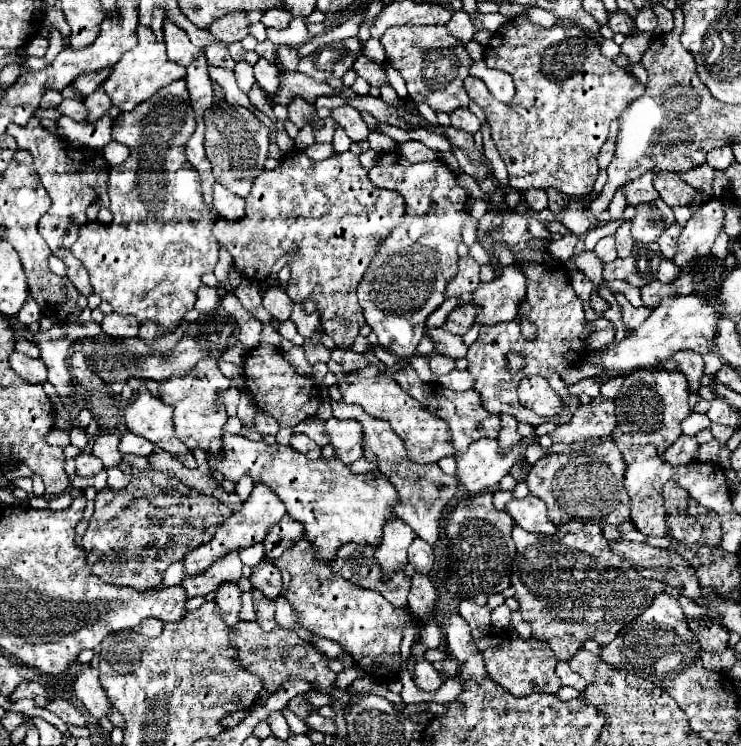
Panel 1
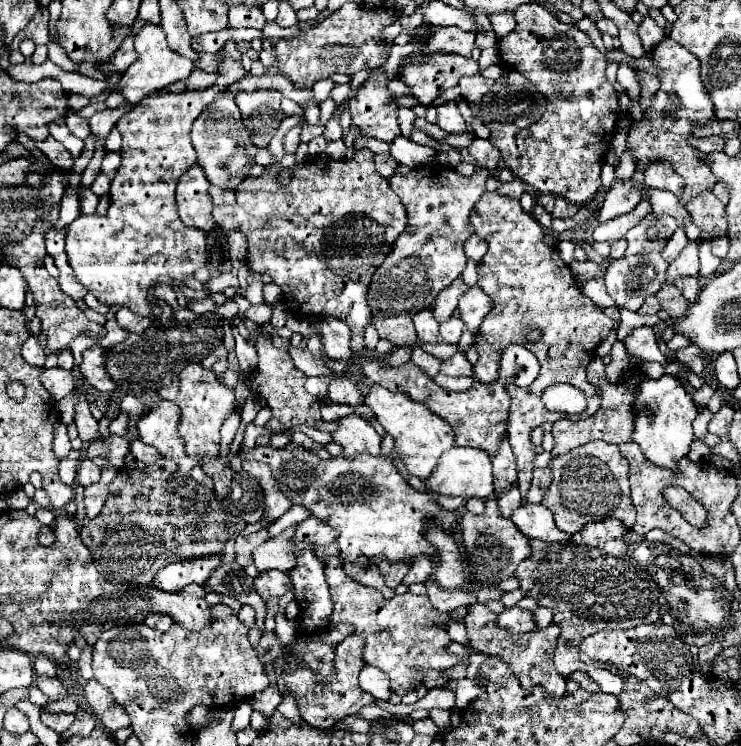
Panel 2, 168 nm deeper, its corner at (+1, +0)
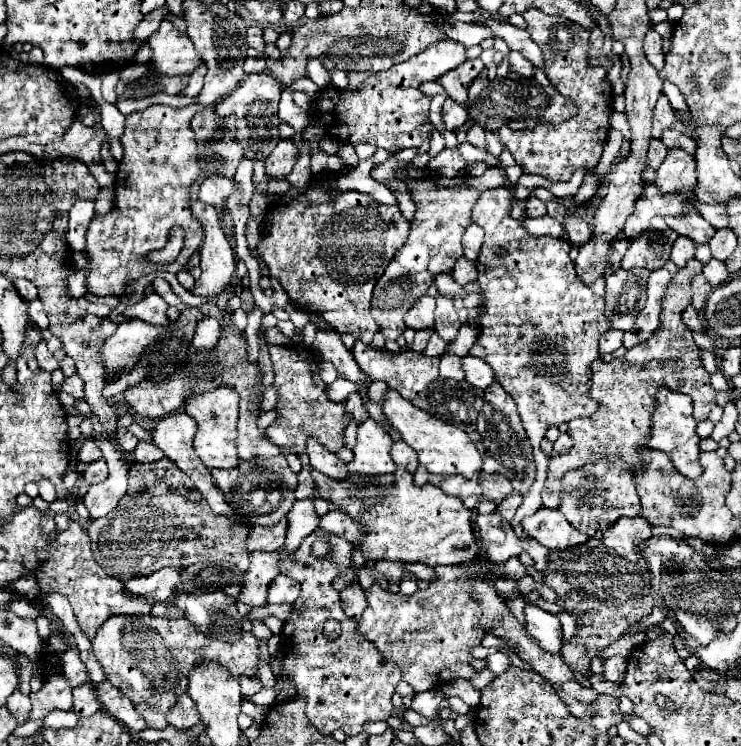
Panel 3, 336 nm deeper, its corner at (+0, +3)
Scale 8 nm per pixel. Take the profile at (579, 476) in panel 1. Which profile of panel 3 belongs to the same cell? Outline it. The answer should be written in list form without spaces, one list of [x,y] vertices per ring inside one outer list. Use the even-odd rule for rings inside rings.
[[[613,458],[611,462],[587,464],[585,468],[567,472],[563,484],[575,484],[575,488],[563,494],[559,512],[563,512],[563,516],[569,520],[571,526],[575,526],[579,532],[591,538],[603,536],[603,532],[623,516],[627,518],[639,516],[641,504],[633,484],[633,476],[627,472],[625,462],[619,458]]]

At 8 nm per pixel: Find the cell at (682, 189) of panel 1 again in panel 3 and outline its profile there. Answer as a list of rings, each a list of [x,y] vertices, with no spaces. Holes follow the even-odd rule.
[[[651,140],[651,146],[649,146],[649,154],[647,154],[647,162],[653,170],[659,168],[659,164],[663,164],[667,156],[667,146],[661,142],[661,140]]]

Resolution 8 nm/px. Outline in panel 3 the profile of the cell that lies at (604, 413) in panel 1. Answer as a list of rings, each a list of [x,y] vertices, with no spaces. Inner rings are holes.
[[[689,260],[685,268],[677,272],[667,288],[663,300],[661,324],[655,334],[641,346],[633,346],[625,356],[613,358],[611,362],[597,360],[593,364],[593,398],[599,402],[599,410],[591,418],[577,418],[569,422],[569,436],[573,438],[573,448],[569,454],[551,458],[549,476],[543,488],[543,506],[557,510],[563,496],[561,478],[569,470],[583,468],[589,462],[619,456],[627,462],[631,474],[635,474],[635,452],[645,448],[647,436],[651,436],[651,416],[655,412],[655,392],[665,386],[673,392],[689,394],[695,406],[695,420],[707,420],[711,408],[715,406],[715,390],[711,388],[711,376],[701,364],[701,354],[693,342],[691,330],[683,324],[681,314],[691,304],[691,280],[701,272],[703,264],[699,260]]]

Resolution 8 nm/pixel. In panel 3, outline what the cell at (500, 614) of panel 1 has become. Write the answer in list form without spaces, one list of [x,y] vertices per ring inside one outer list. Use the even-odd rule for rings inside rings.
[[[525,606],[525,630],[551,654],[561,652],[561,622],[557,616],[541,610],[539,606]]]

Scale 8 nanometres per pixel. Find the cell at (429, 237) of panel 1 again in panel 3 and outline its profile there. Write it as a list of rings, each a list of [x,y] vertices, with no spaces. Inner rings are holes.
[[[501,166],[489,168],[483,176],[457,176],[457,178],[445,178],[427,174],[421,180],[405,180],[411,188],[411,198],[417,206],[415,220],[411,222],[411,234],[405,246],[393,256],[389,262],[389,268],[383,272],[379,282],[373,290],[371,300],[371,314],[375,322],[381,326],[381,332],[389,340],[397,340],[403,330],[403,314],[415,304],[417,298],[425,296],[429,286],[433,284],[437,274],[451,274],[455,262],[463,256],[461,250],[461,236],[465,228],[471,224],[471,208],[475,206],[475,200],[479,200],[481,192],[487,188],[503,188],[509,186],[509,180]]]

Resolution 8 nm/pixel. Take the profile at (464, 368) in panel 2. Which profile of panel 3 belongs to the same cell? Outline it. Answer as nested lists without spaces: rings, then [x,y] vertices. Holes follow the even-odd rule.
[[[465,356],[463,368],[465,368],[467,382],[473,384],[475,388],[487,388],[491,386],[491,382],[495,382],[495,374],[491,372],[491,366],[475,356]]]

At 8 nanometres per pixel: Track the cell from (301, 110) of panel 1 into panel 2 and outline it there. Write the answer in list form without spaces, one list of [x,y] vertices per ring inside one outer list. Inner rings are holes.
[[[306,121],[298,123],[296,127],[292,127],[292,129],[288,131],[288,135],[284,137],[284,149],[286,149],[286,153],[294,153],[294,151],[298,149],[298,145],[300,145],[300,133],[302,133],[302,125],[306,125]]]

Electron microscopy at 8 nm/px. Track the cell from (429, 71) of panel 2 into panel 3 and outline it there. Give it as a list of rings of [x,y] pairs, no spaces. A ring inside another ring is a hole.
[[[475,58],[475,60],[465,60],[461,66],[457,66],[455,70],[447,72],[445,76],[441,76],[437,82],[443,84],[445,92],[457,100],[461,106],[467,104],[469,100],[469,86],[473,84],[473,80],[477,78],[477,74],[481,72],[483,68],[483,62],[481,58]]]

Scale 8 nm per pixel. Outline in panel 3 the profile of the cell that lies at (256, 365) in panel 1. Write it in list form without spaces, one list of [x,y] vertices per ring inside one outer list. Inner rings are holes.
[[[271,346],[269,348],[275,372],[275,386],[279,390],[279,420],[267,428],[271,440],[277,446],[289,448],[291,454],[301,456],[305,452],[307,440],[315,438],[323,444],[329,452],[339,452],[345,446],[345,428],[351,422],[351,416],[345,410],[345,402],[333,402],[327,394],[328,386],[313,372],[318,367],[318,361],[312,352],[306,348]]]

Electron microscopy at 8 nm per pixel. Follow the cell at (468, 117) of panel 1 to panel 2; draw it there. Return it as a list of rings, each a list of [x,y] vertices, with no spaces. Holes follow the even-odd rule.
[[[448,101],[436,107],[438,109],[438,125],[448,133],[464,133],[468,131],[468,125],[458,109],[456,101]]]

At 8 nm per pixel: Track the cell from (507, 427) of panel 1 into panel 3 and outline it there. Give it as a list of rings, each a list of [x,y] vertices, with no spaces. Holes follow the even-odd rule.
[[[481,471],[479,483],[481,483],[481,490],[483,490],[483,498],[491,502],[501,502],[501,500],[505,500],[513,492],[511,482],[503,474],[488,474]]]

